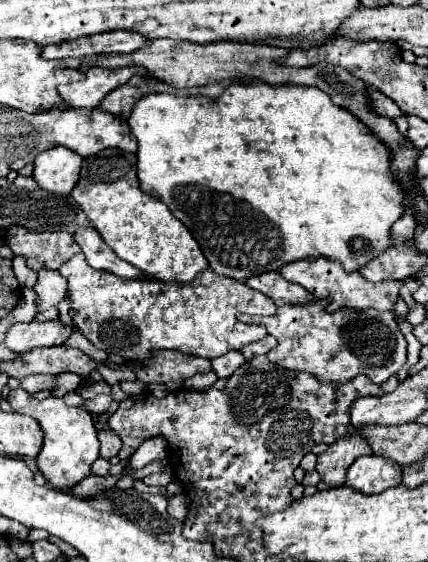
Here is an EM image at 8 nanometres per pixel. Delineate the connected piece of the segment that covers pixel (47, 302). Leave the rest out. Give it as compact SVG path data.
M43 271L43 275L39 275L33 291L37 293L35 307L41 313L45 309L57 307L67 297L67 283L57 271Z

